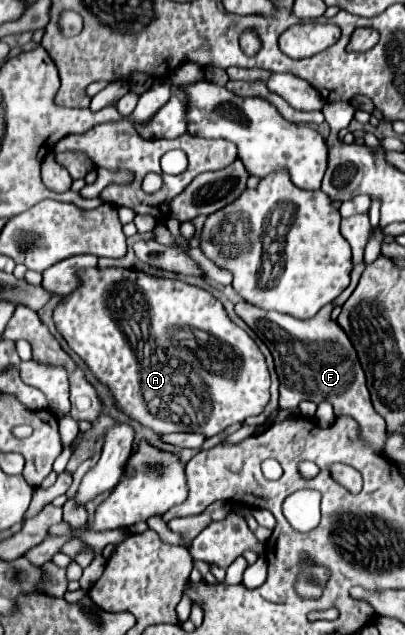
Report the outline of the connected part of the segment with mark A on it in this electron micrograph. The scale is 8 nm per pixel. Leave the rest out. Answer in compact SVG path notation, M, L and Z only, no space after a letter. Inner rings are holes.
M95 268L95 270L85 270L81 272L83 284L81 288L77 288L77 292L71 292L53 312L57 330L63 334L63 338L67 340L67 344L73 348L73 352L77 352L87 366L91 368L91 372L97 376L99 382L107 384L109 390L113 392L117 406L129 414L133 420L153 428L159 434L171 434L171 432L197 432L203 436L215 436L221 430L229 428L231 424L245 420L249 416L257 416L263 412L265 404L269 402L269 372L267 372L267 364L265 364L265 356L261 354L261 350L257 348L257 344L249 338L249 334L245 330L241 330L239 326L235 326L227 312L223 310L221 302L215 300L207 290L185 284L181 280L165 280L165 278L153 278L149 274L143 272L135 272L135 270L123 270L123 268Z

